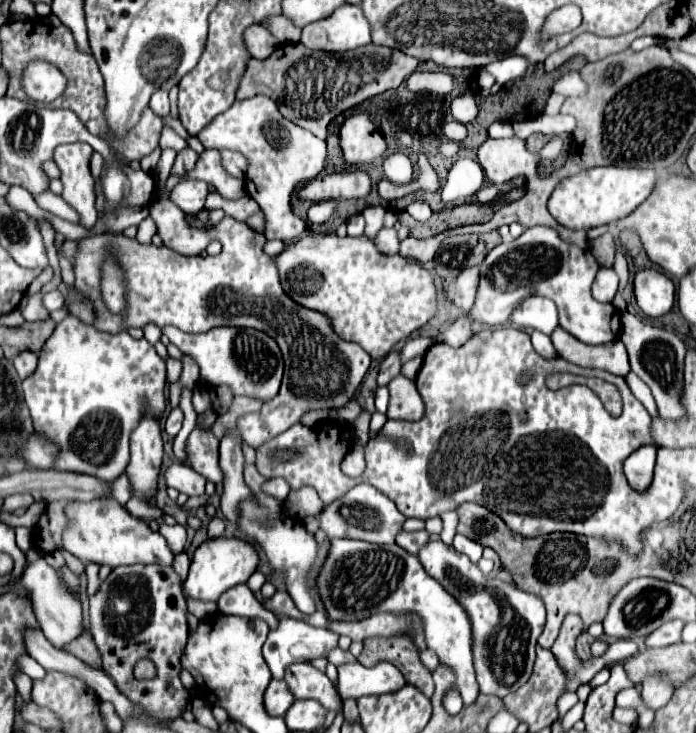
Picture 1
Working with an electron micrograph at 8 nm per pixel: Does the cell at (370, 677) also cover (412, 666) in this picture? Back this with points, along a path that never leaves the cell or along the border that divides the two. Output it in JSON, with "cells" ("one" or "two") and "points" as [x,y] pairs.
{"cells":"two","points":[[358,660],[366,667],[376,666],[382,661],[391,663],[395,668],[399,669],[406,684]]}

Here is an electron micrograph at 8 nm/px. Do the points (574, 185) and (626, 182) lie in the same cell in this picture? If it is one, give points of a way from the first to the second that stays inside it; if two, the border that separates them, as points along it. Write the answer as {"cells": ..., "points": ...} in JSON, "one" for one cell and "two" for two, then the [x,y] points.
{"cells":"one","points":[[623,185]]}

